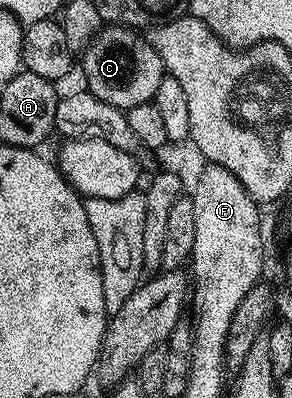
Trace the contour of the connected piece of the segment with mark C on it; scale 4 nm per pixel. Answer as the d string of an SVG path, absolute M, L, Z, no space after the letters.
M120 25L102 26L80 56L79 71L80 67L85 74L84 86L89 92L99 97L99 101L107 101L107 105L115 105L124 112L135 105L152 103L159 81L167 74L159 53L155 53L148 38L134 28Z

